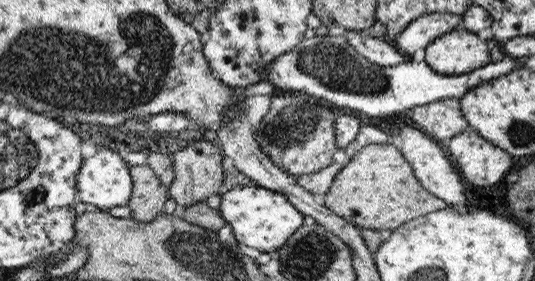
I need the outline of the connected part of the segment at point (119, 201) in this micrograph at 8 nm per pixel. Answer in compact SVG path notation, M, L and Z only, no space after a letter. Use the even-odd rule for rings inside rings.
M98 147L97 153L85 159L77 177L81 202L94 204L102 211L129 204L131 177L127 164L109 147Z

